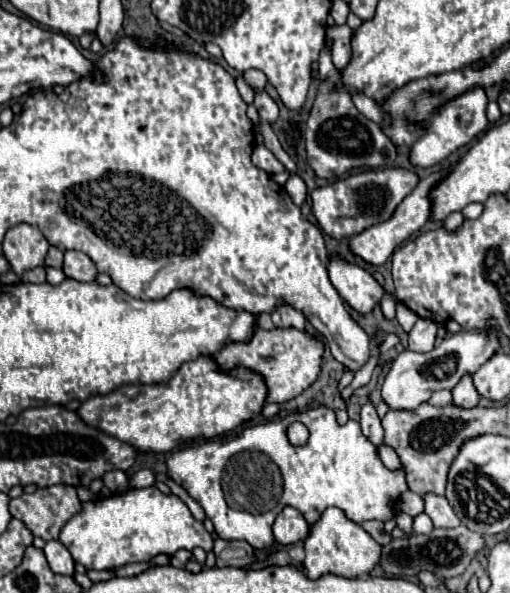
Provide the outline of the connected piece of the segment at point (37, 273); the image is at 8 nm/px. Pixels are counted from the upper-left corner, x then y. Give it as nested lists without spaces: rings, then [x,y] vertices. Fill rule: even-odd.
[[[36,267],[36,269],[26,271],[20,279],[22,279],[22,283],[44,283],[46,281],[46,271],[44,271],[44,267]]]

